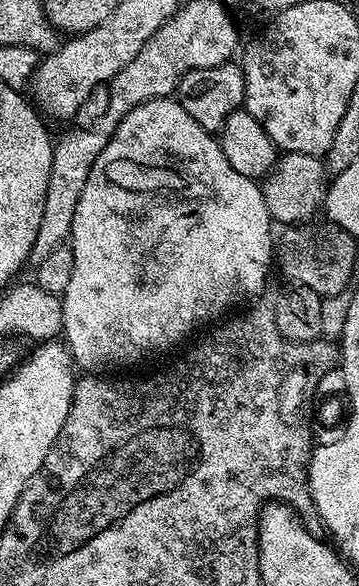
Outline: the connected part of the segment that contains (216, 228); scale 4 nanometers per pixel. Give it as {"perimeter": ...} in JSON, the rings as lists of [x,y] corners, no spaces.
{"perimeter":[[[155,97],[138,107],[134,107],[134,111],[130,111],[122,119],[122,123],[118,123],[110,143],[106,143],[102,155],[98,155],[98,159],[90,171],[90,179],[86,179],[86,187],[82,187],[82,199],[78,199],[78,207],[74,211],[74,223],[72,224],[72,236],[70,238],[70,248],[74,255],[74,275],[70,278],[70,284],[66,286],[66,291],[62,295],[62,323],[64,324],[62,337],[67,344],[68,352],[72,355],[75,368],[88,375],[100,375],[105,372],[103,369],[120,369],[123,365],[136,363],[143,359],[144,353],[164,353],[167,349],[172,349],[175,345],[182,344],[184,337],[190,336],[199,325],[204,324],[212,317],[221,316],[220,318],[223,318],[225,316],[223,313],[227,309],[234,308],[239,301],[244,301],[247,297],[252,297],[251,299],[259,298],[263,294],[260,292],[263,291],[264,284],[268,281],[268,268],[271,265],[273,268],[274,265],[274,233],[272,237],[272,228],[274,228],[274,222],[270,211],[266,207],[263,188],[246,175],[238,175],[238,171],[234,171],[234,167],[230,167],[230,162],[226,160],[226,155],[222,155],[222,147],[219,140],[213,134],[206,132],[202,127],[198,127],[198,123],[191,117],[190,111],[186,111],[186,107],[182,107],[179,100],[172,97]]]}

